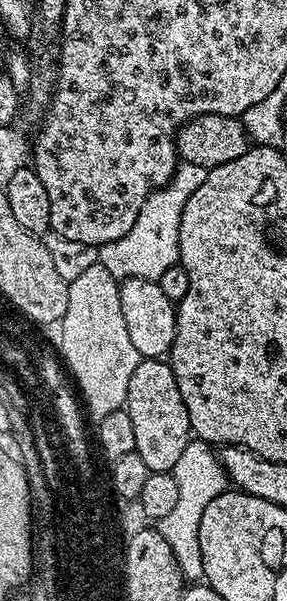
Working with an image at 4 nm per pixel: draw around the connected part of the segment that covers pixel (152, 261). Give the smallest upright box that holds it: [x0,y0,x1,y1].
[98,165,207,280]

